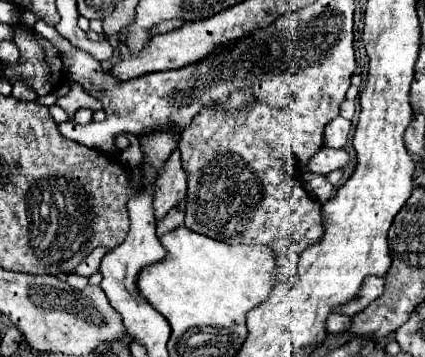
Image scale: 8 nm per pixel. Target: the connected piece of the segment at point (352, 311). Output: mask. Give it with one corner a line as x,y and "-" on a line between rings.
375,275
367,277
367,279
363,281
363,287
359,289
359,295
357,295
355,299
351,299
351,303
343,305
343,307
339,309
339,313
351,315
351,317
357,315
359,311
363,311
371,301
375,301
375,299
383,293
383,285
385,285
385,279
383,279
383,277
375,277

